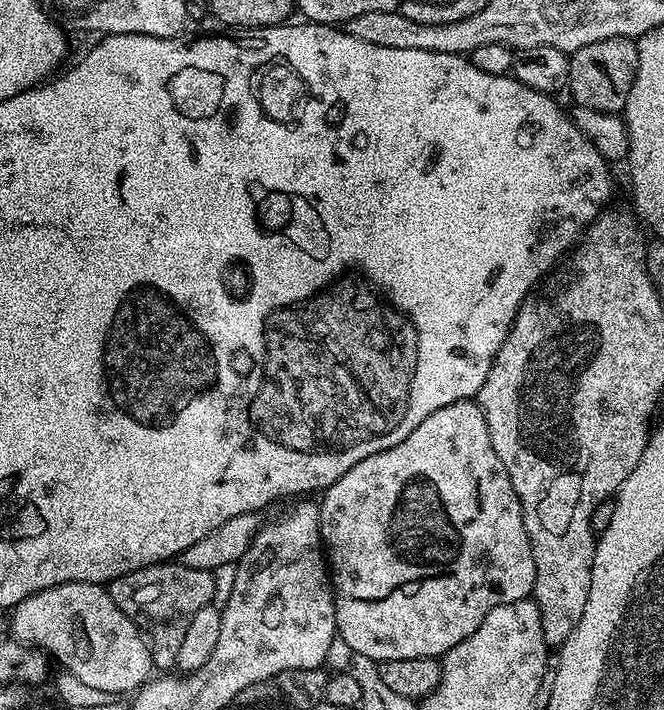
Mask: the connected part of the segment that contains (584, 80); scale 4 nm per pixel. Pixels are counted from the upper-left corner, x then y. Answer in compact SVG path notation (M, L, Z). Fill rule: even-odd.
M606 38L602 42L590 42L590 46L582 46L571 53L566 92L576 99L579 107L620 114L626 106L626 98L630 98L630 86L634 86L637 74L638 50L635 39Z

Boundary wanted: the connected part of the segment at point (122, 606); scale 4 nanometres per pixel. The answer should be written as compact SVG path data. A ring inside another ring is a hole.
M179 562L151 564L142 570L122 574L122 578L114 578L107 585L107 590L110 598L114 598L114 606L118 606L118 610L122 610L122 614L144 633L152 651L153 665L160 670L176 668L178 649L182 646L182 638L186 638L194 614L216 599L212 573L190 570L190 566Z

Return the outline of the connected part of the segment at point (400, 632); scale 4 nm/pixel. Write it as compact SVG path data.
M475 399L459 400L450 406L442 406L442 410L434 410L430 418L418 426L402 440L398 446L390 446L390 450L382 450L378 454L370 454L370 458L362 458L338 482L324 489L319 497L320 505L320 539L326 549L326 560L330 565L332 591L336 597L336 630L339 639L346 642L358 654L366 654L374 662L393 660L394 658L442 658L458 642L470 638L478 626L482 626L482 618L494 606L502 606L506 602L518 602L532 596L532 587L536 581L534 570L534 554L530 546L530 538L526 534L526 526L522 518L522 506L518 502L518 494L514 494L510 474L506 474L506 466L502 466L502 458L494 454L494 442L490 442L490 430L486 426L486 418L482 414Z

